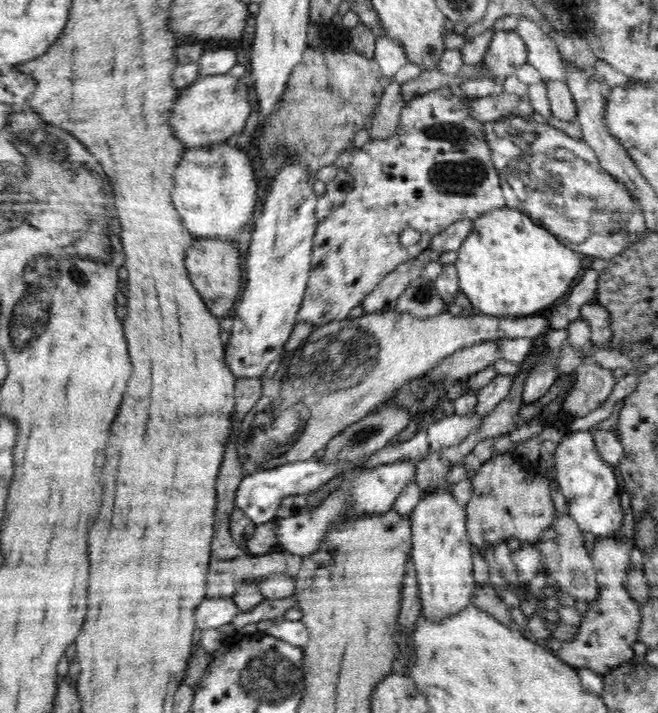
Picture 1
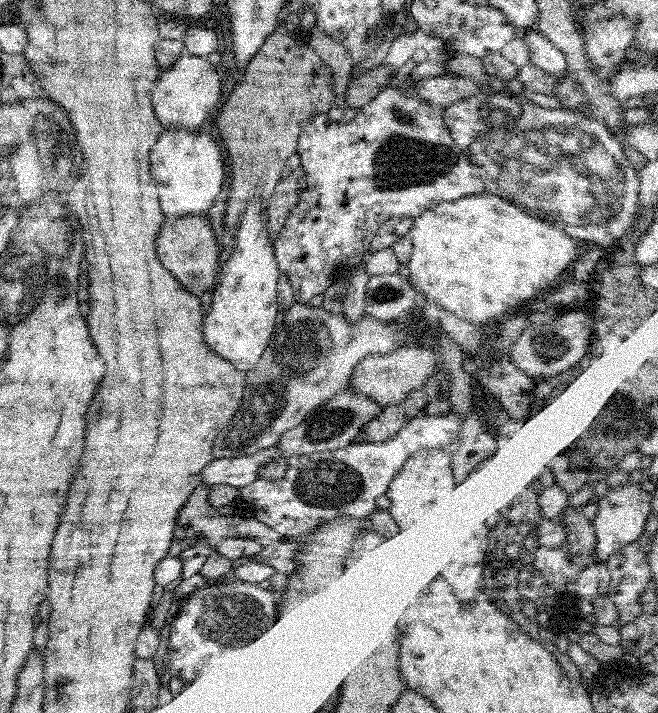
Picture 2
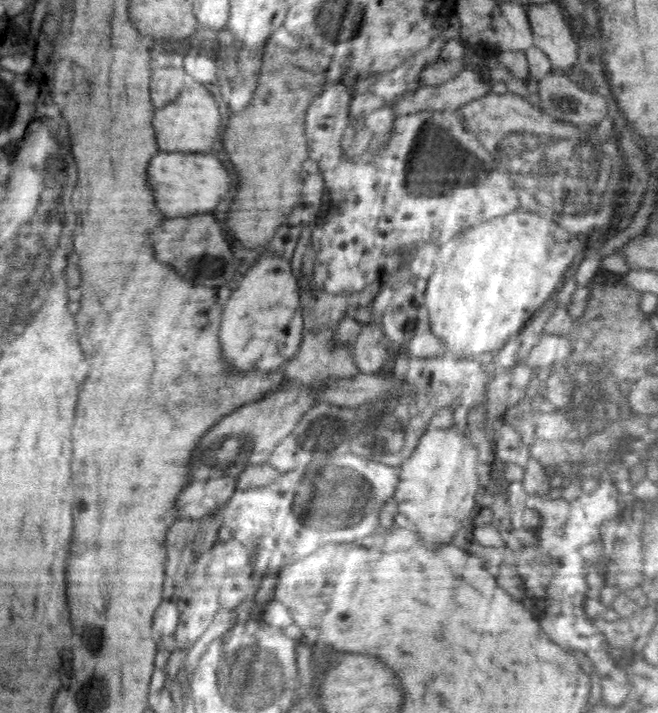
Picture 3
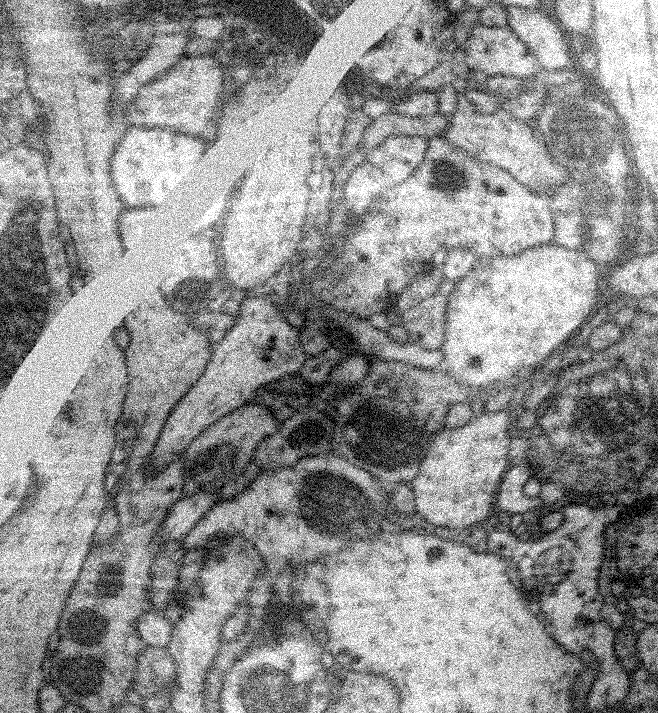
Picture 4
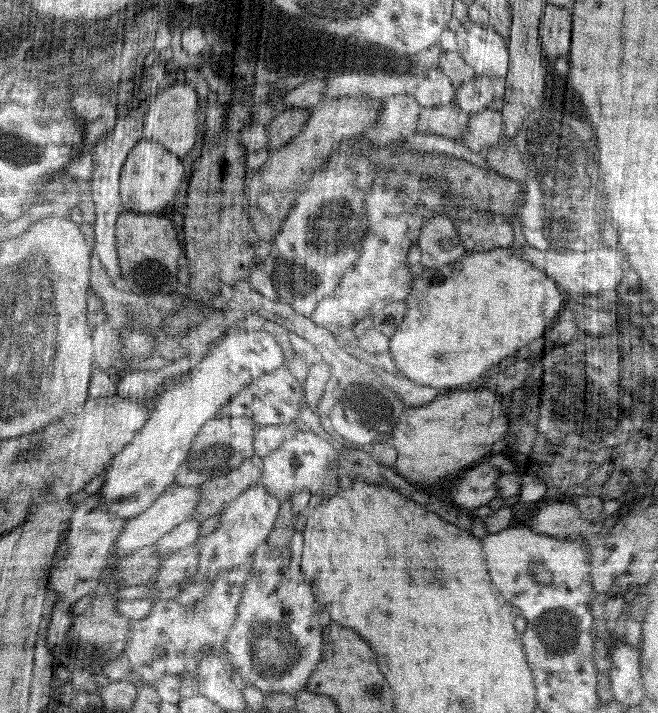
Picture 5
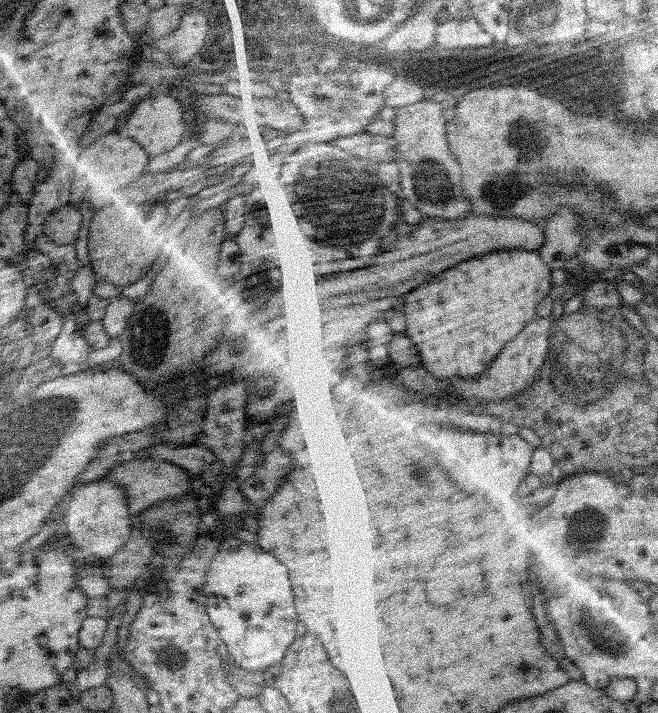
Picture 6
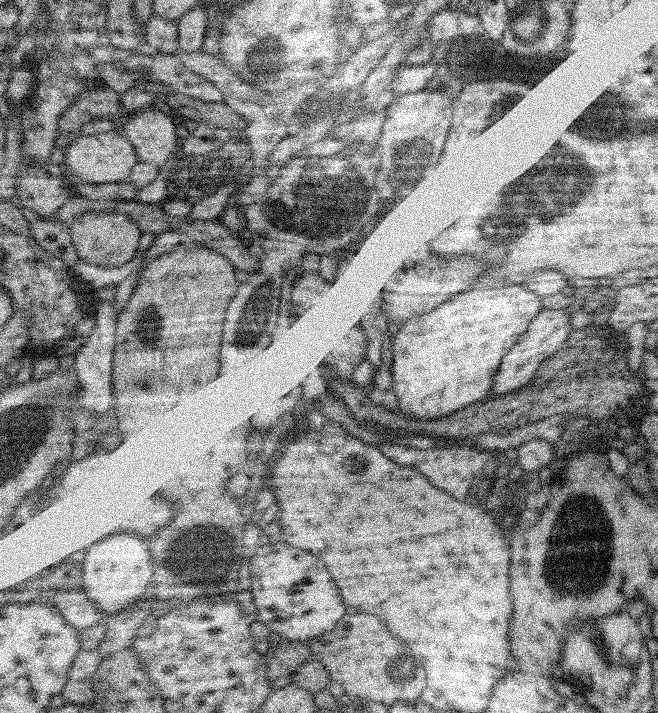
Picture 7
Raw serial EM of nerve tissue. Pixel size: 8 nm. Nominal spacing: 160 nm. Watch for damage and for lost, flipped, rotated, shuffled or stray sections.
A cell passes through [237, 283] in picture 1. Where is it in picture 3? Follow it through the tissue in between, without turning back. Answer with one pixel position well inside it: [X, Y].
[193, 244]

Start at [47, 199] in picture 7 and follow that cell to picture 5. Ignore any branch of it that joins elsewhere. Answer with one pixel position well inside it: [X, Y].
[25, 355]

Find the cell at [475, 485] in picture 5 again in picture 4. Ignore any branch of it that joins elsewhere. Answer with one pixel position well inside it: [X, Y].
[510, 499]

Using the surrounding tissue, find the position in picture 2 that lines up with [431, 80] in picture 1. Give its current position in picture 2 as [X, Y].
[408, 63]

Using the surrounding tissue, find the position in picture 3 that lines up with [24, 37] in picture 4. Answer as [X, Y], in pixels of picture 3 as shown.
[63, 49]

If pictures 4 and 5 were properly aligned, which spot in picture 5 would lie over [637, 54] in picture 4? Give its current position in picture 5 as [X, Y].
[614, 78]

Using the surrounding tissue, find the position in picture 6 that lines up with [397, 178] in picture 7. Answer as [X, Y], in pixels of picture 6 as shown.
[406, 180]

